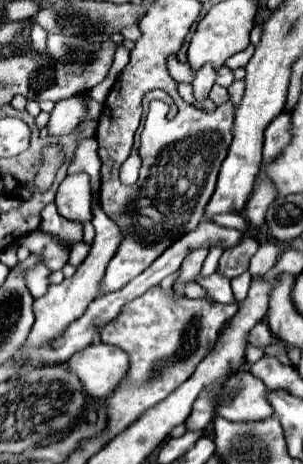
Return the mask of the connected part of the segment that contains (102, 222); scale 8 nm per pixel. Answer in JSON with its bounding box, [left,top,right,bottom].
[27,202,123,346]

